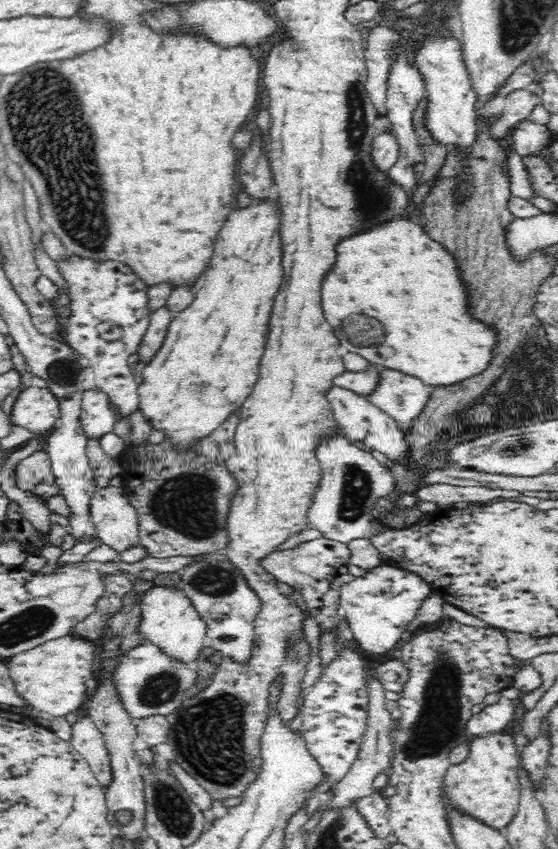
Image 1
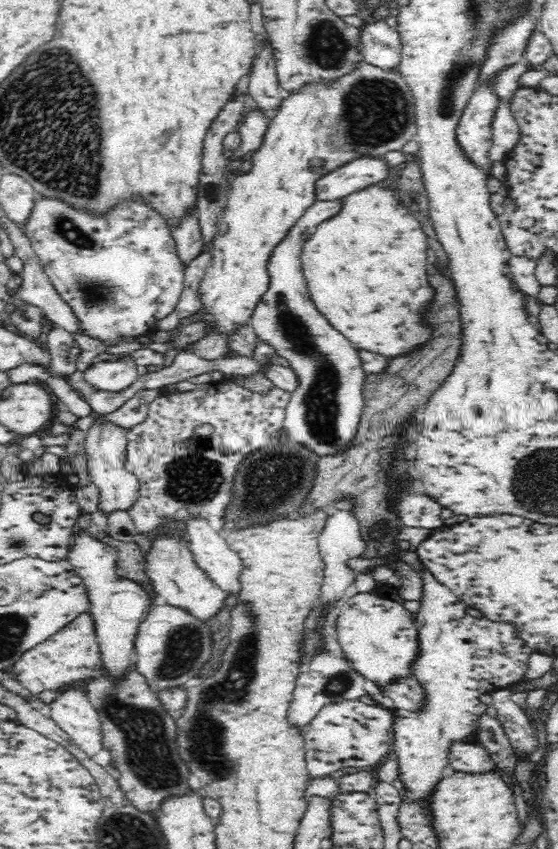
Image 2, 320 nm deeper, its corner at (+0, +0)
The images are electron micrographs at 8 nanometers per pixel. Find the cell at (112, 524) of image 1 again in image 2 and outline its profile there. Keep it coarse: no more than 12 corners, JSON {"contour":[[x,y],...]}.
{"contour":[[100,417],[86,431],[97,508],[128,512],[140,498],[124,468],[127,430]]}

